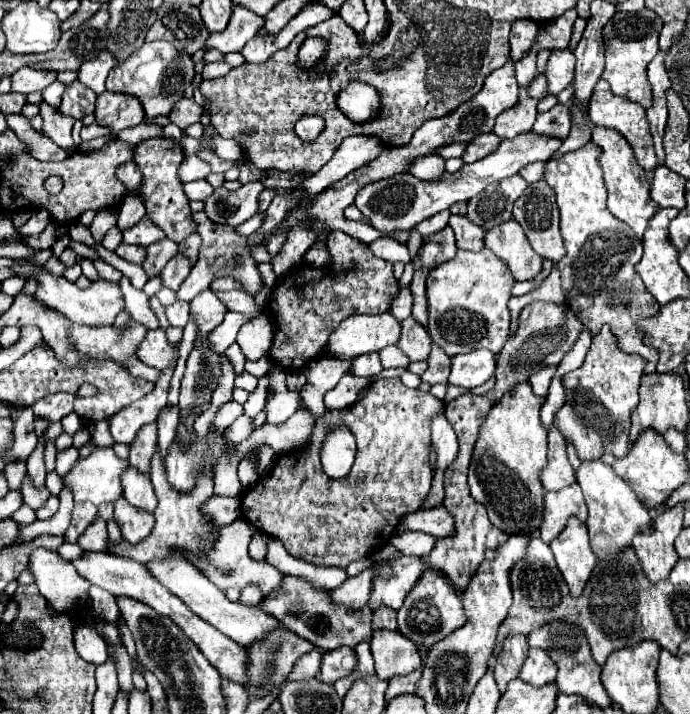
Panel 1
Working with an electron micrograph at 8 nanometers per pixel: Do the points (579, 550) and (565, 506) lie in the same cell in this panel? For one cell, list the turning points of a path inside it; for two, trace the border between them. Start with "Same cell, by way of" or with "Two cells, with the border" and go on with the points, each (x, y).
Two cells, with the border (549, 543), (564, 529), (568, 518), (577, 516), (582, 522), (585, 522)

